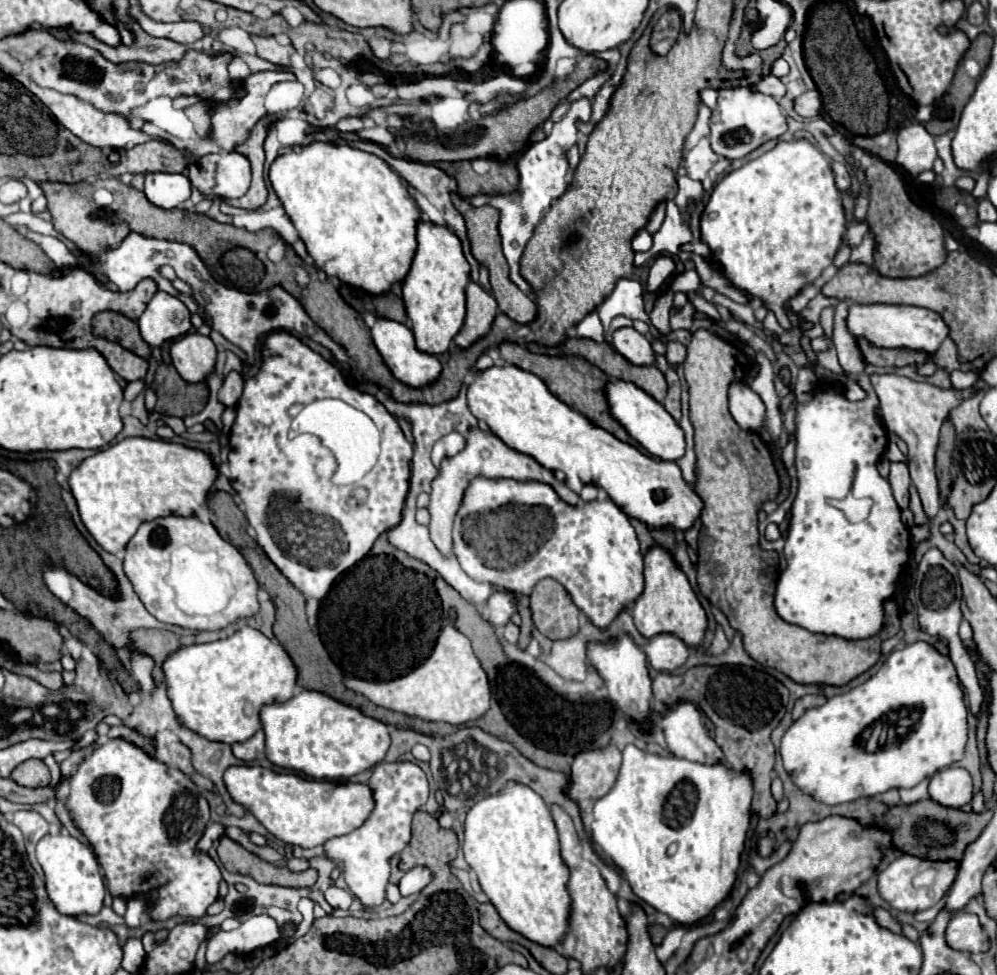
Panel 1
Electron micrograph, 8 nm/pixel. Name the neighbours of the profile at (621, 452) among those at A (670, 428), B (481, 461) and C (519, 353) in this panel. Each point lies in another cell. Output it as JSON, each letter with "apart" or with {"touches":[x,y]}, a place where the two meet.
{"A":{"touches":[660,459]},"B":{"touches":[518,450]},"C":{"touches":[570,406]}}

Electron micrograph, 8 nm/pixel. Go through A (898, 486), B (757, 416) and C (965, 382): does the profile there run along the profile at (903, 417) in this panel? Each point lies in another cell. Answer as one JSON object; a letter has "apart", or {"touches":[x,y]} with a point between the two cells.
{"A":{"touches":[909,473]},"B":"apart","C":{"touches":[966,388]}}

